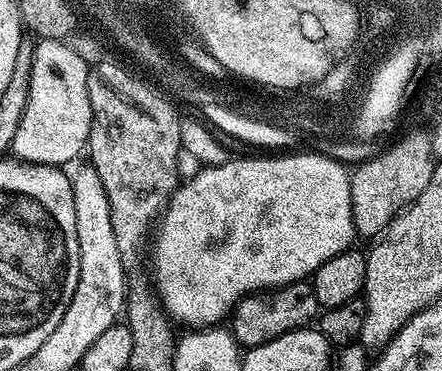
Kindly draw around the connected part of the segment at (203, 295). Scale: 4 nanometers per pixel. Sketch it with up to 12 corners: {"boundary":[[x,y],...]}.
{"boundary":[[234,157],[179,184],[156,283],[214,327],[356,241],[351,170]]}

